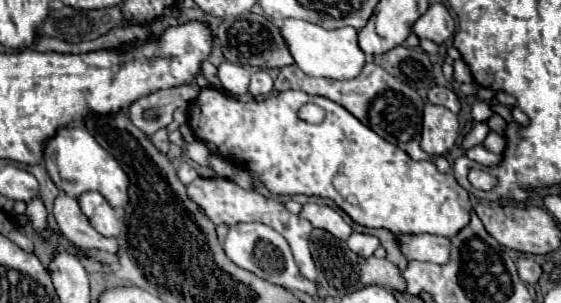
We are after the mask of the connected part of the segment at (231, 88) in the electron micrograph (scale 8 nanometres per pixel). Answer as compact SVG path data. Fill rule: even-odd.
M222 62L218 66L218 78L220 84L226 92L230 94L244 94L248 92L248 84L250 84L250 70L240 66L240 64L232 64L232 62Z

